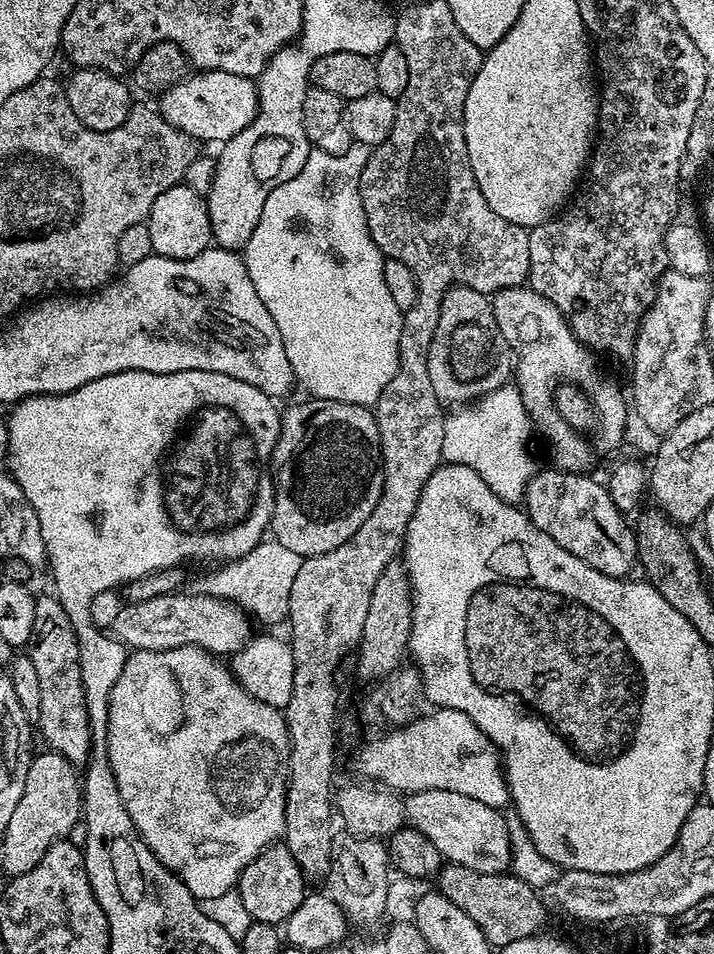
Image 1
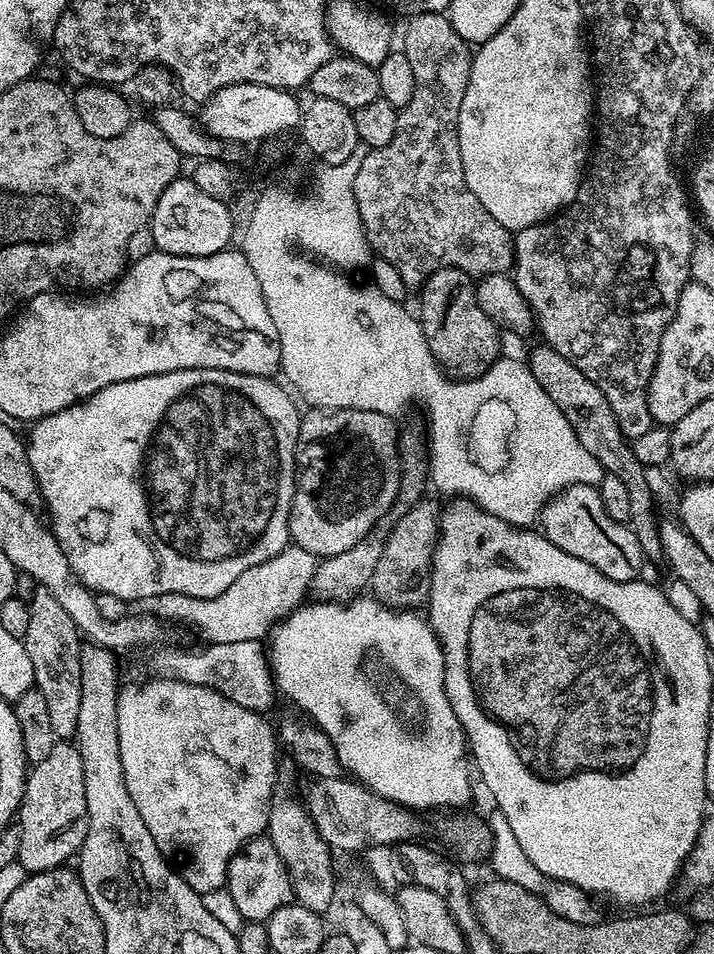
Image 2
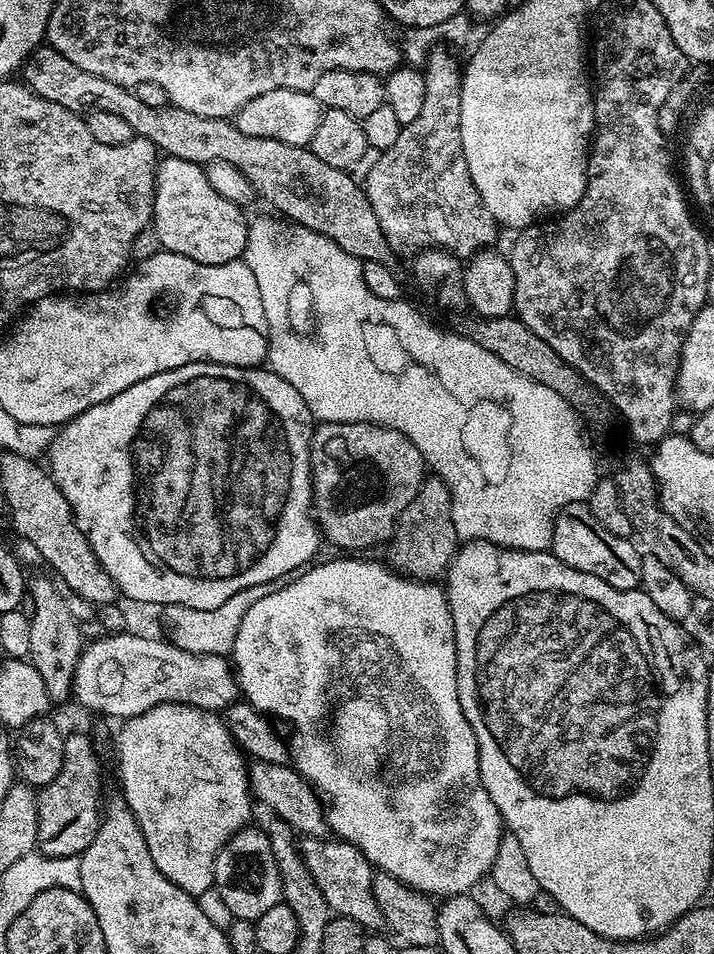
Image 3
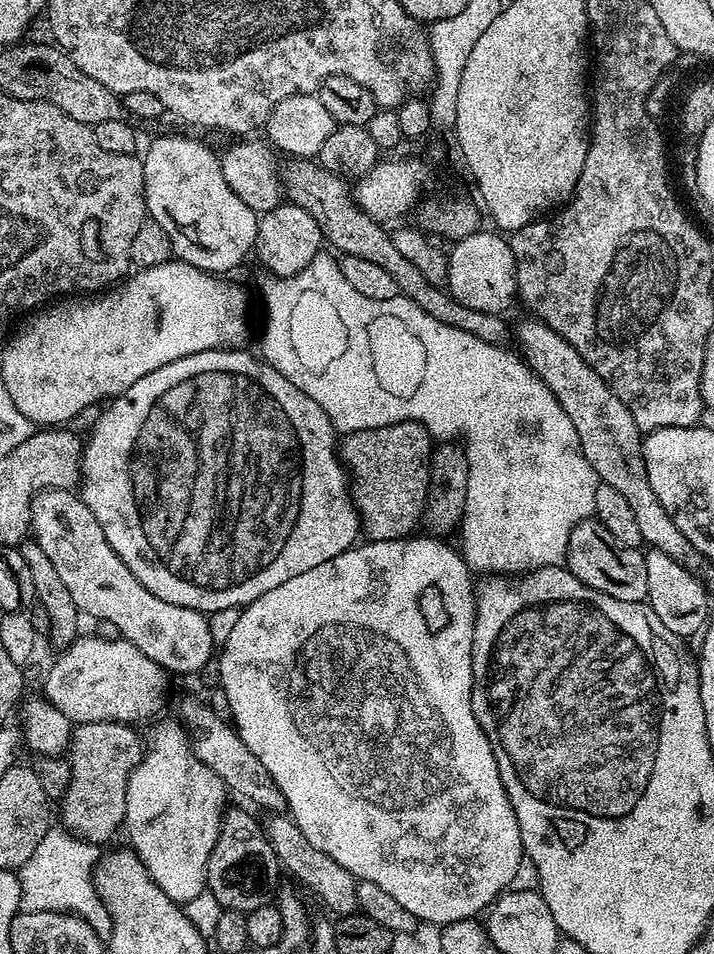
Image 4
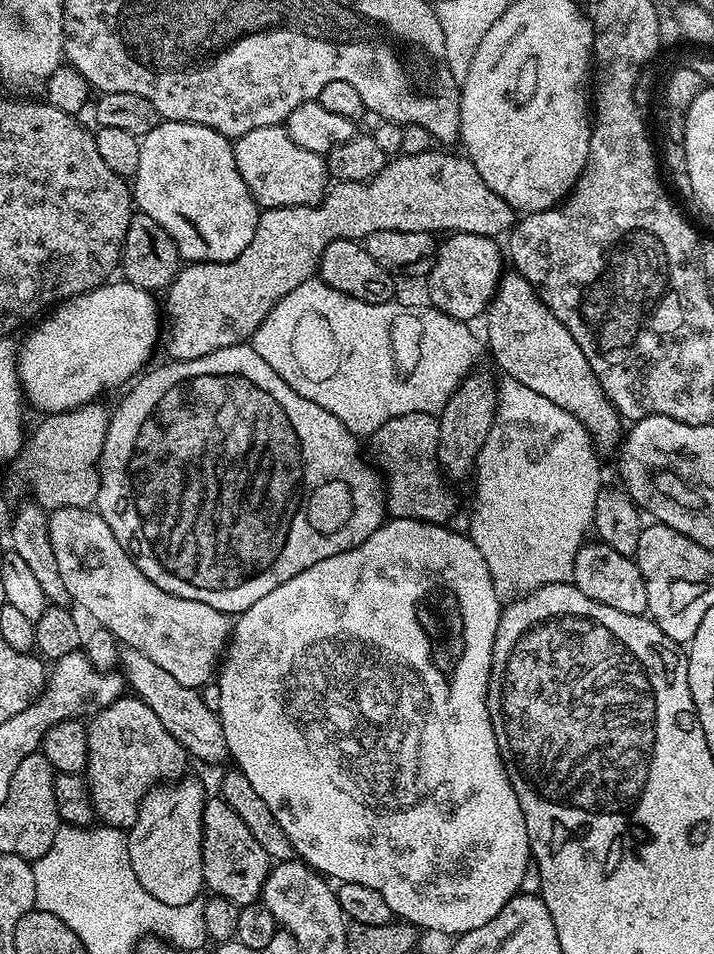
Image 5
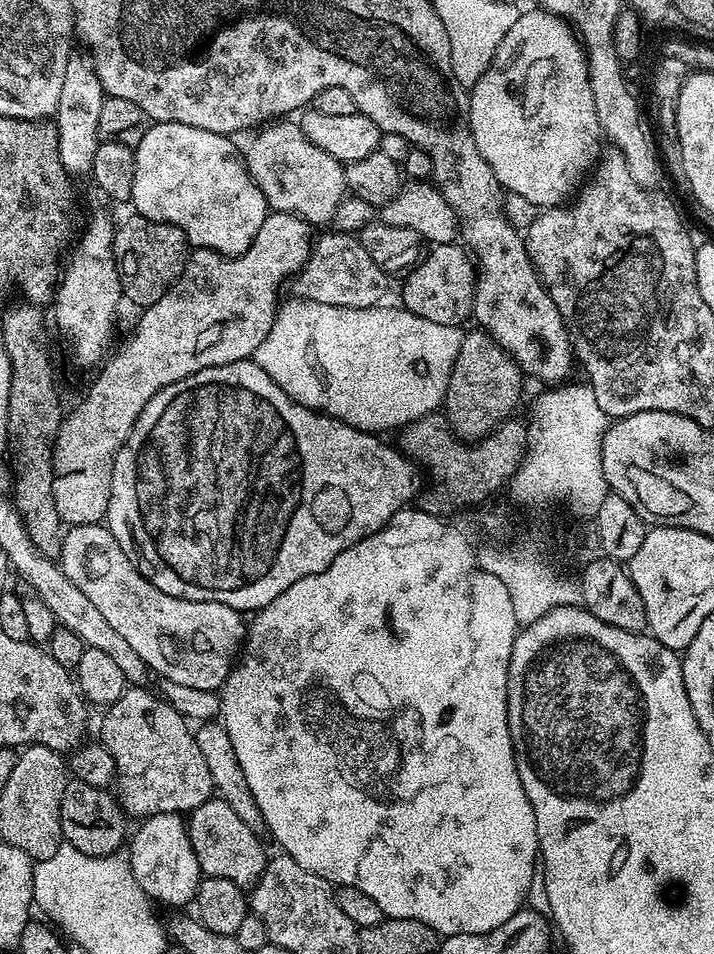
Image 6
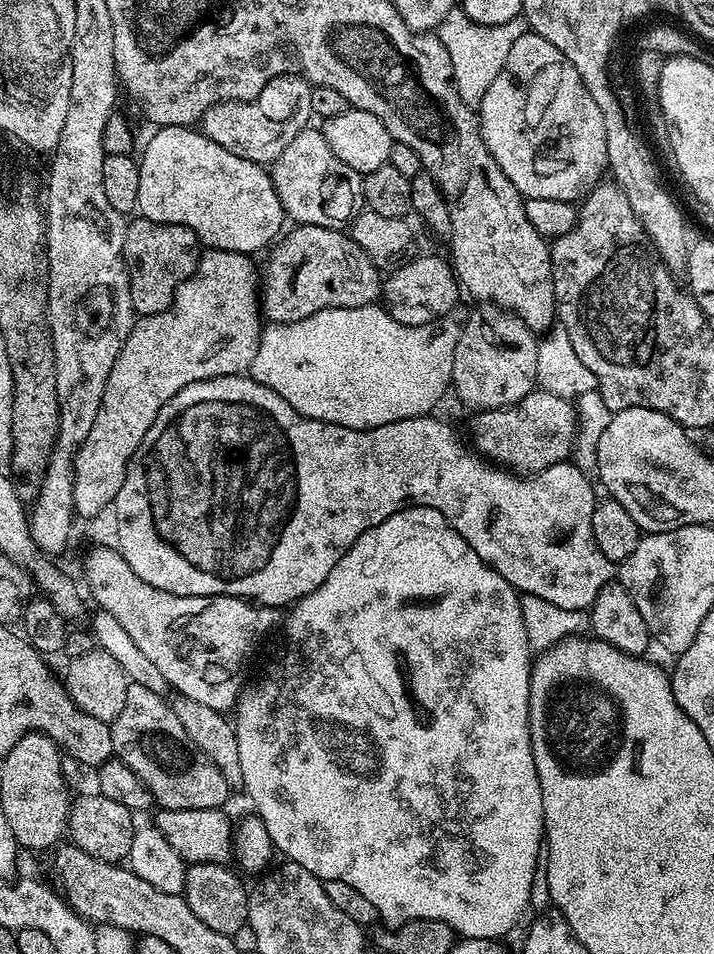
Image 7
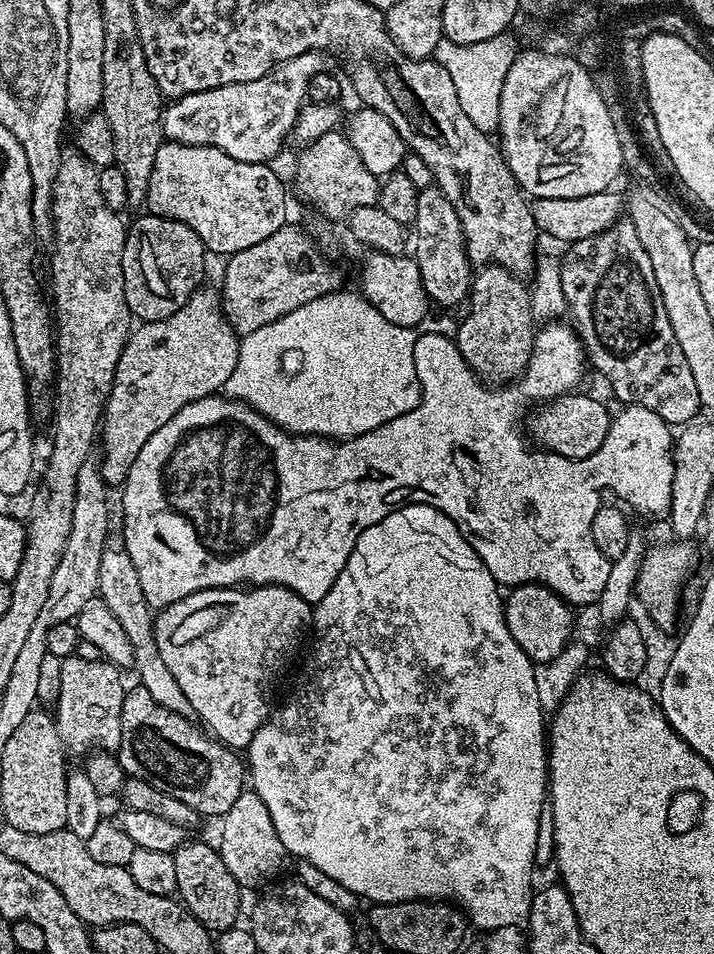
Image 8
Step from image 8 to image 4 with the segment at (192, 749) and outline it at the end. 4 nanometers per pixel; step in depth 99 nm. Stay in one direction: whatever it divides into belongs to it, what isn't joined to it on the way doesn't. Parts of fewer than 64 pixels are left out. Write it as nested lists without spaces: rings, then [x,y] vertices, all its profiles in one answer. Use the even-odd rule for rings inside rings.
[[[86,722],[73,727],[70,782],[64,796],[58,800],[58,806],[59,823],[77,840],[104,846],[116,831],[121,831],[126,814],[126,786],[130,782],[130,774],[144,757],[146,747],[136,730],[131,724],[118,722]]]

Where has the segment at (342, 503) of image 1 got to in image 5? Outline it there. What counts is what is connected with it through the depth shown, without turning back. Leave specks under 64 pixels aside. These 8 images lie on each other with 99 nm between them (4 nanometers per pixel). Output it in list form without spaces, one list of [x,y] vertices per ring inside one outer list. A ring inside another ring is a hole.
[[[415,412],[402,414],[398,418],[390,418],[390,422],[378,426],[376,433],[370,437],[370,444],[376,451],[375,467],[386,477],[386,512],[389,517],[443,525],[451,521],[448,519],[456,512],[456,496],[447,488],[449,485],[446,483],[446,477],[438,460],[439,433],[440,422],[433,413]]]

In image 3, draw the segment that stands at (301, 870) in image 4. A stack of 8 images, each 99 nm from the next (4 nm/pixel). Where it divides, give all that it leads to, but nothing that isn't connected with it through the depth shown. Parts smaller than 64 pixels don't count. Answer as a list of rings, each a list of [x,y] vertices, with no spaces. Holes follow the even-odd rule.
[[[309,836],[301,839],[299,845],[314,882],[318,882],[318,890],[322,890],[322,898],[326,898],[329,909],[335,915],[350,918],[361,924],[365,930],[380,930],[385,927],[382,910],[374,900],[372,863],[353,844],[339,838]]]

